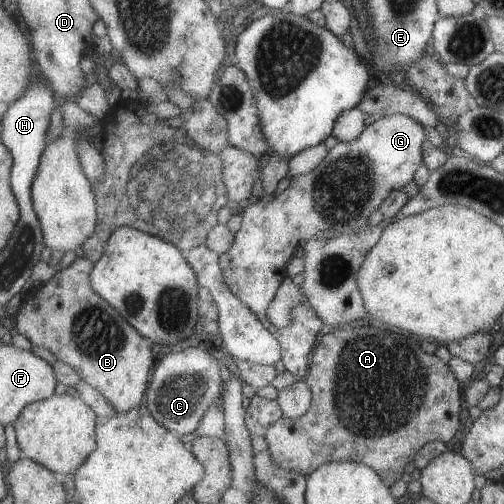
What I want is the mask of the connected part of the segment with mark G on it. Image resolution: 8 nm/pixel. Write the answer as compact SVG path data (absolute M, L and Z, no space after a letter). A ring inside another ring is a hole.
M395 113L385 115L365 127L363 134L354 141L338 141L327 153L324 161L312 171L301 176L294 176L289 186L280 194L271 198L261 198L247 206L243 213L242 224L236 232L236 241L229 252L220 255L226 283L229 288L242 298L258 315L261 322L276 335L282 346L282 361L286 370L303 379L308 375L312 363L313 348L317 344L319 332L323 330L324 320L313 310L308 302L297 306L291 312L291 324L279 328L268 317L268 308L275 300L279 287L287 278L287 264L293 258L297 246L303 246L309 239L324 240L337 238L339 235L357 234L369 222L371 214L379 210L383 201L392 190L403 189L415 178L415 172L424 164L423 144L425 144L424 126L412 116Z

